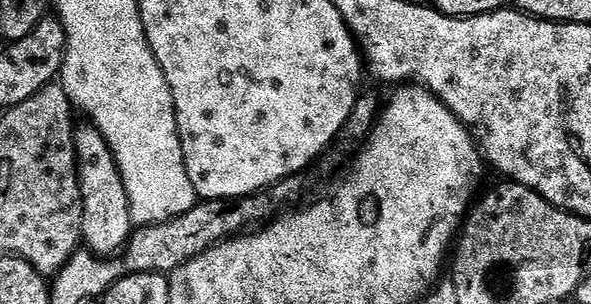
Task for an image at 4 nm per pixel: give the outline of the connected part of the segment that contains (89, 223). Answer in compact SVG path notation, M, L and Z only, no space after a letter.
M79 124L75 127L75 163L83 197L83 242L92 254L115 256L131 239L133 223L129 196L117 168L117 160L97 127Z

